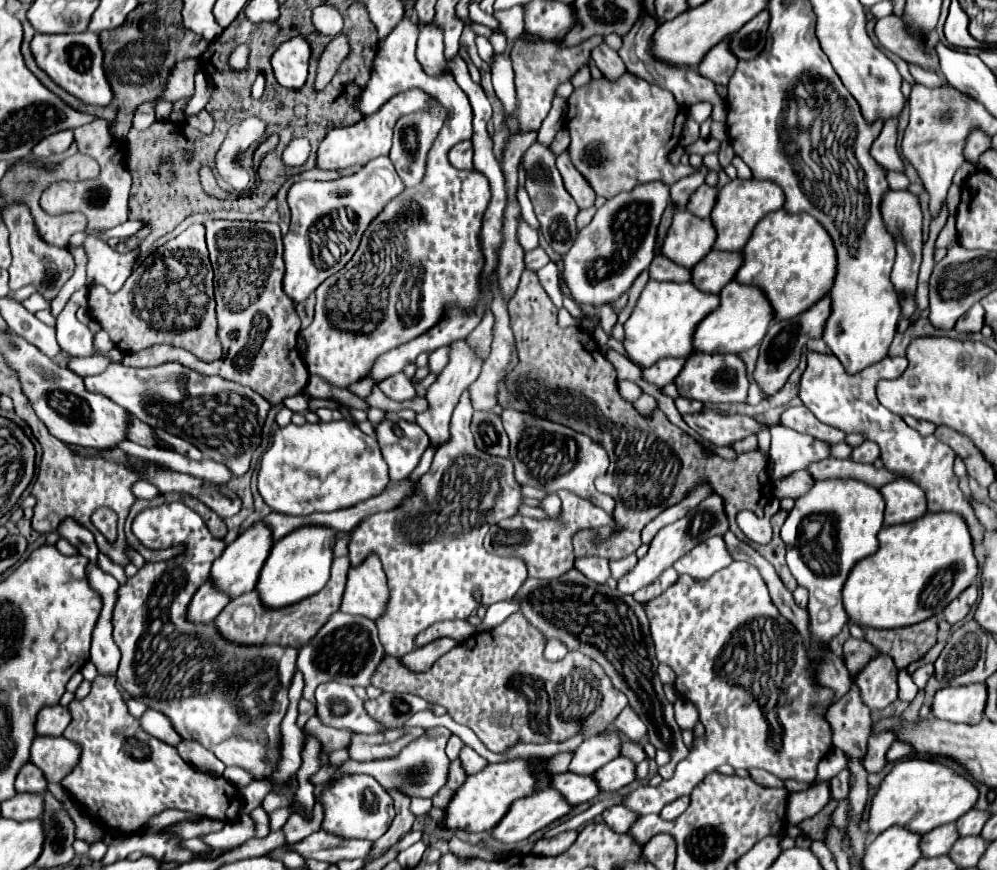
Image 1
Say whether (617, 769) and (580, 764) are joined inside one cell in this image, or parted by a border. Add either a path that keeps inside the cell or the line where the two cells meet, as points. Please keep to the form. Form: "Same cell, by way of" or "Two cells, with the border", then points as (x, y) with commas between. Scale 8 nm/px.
Two cells, with the border (593, 775), (594, 772), (598, 770), (598, 768), (602, 768), (604, 764), (607, 764), (608, 762), (615, 760), (619, 755)

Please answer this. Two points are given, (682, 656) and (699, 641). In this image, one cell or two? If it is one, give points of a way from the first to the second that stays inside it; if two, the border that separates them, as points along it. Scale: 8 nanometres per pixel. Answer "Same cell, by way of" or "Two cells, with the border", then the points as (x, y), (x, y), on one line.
Same cell, by way of (688, 647)

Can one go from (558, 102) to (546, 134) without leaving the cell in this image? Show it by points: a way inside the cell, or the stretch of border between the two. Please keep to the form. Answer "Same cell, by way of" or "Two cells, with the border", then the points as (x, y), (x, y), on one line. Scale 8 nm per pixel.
Same cell, by way of (553, 118)

